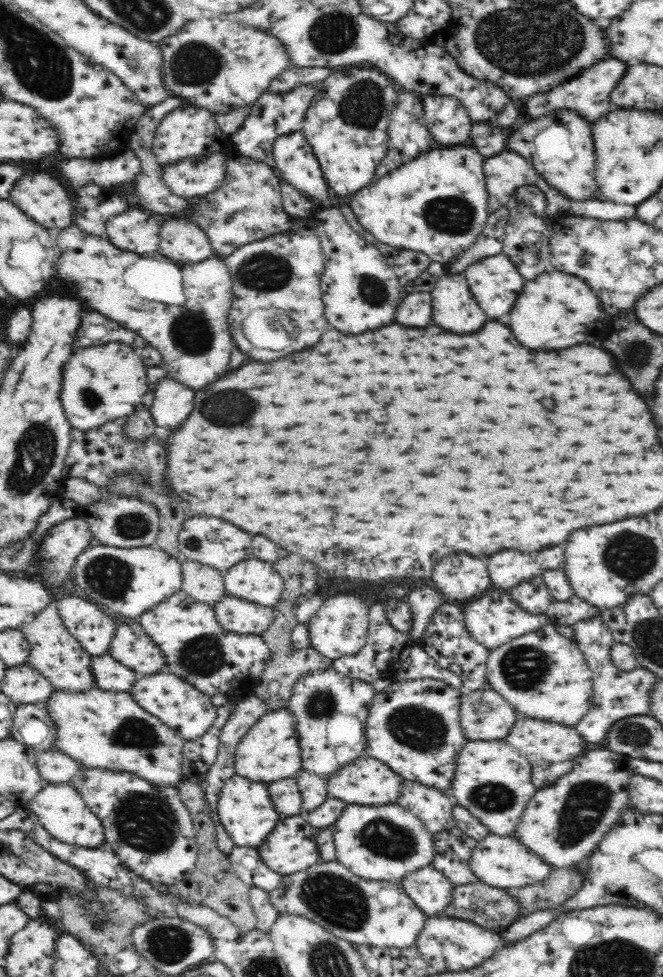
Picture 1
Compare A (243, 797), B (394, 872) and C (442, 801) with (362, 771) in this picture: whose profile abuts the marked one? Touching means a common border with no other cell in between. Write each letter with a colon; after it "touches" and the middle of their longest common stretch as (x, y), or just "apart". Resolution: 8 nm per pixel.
A: apart
B: touches (371, 805)
C: touches (401, 792)

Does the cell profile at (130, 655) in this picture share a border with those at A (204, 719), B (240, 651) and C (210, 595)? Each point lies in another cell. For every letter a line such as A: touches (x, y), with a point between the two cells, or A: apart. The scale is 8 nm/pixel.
A: touches (152, 673)
B: touches (153, 642)
C: apart

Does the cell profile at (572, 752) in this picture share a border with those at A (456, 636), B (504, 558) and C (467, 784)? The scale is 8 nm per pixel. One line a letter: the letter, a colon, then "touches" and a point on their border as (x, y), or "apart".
A: apart
B: apart
C: touches (517, 751)

